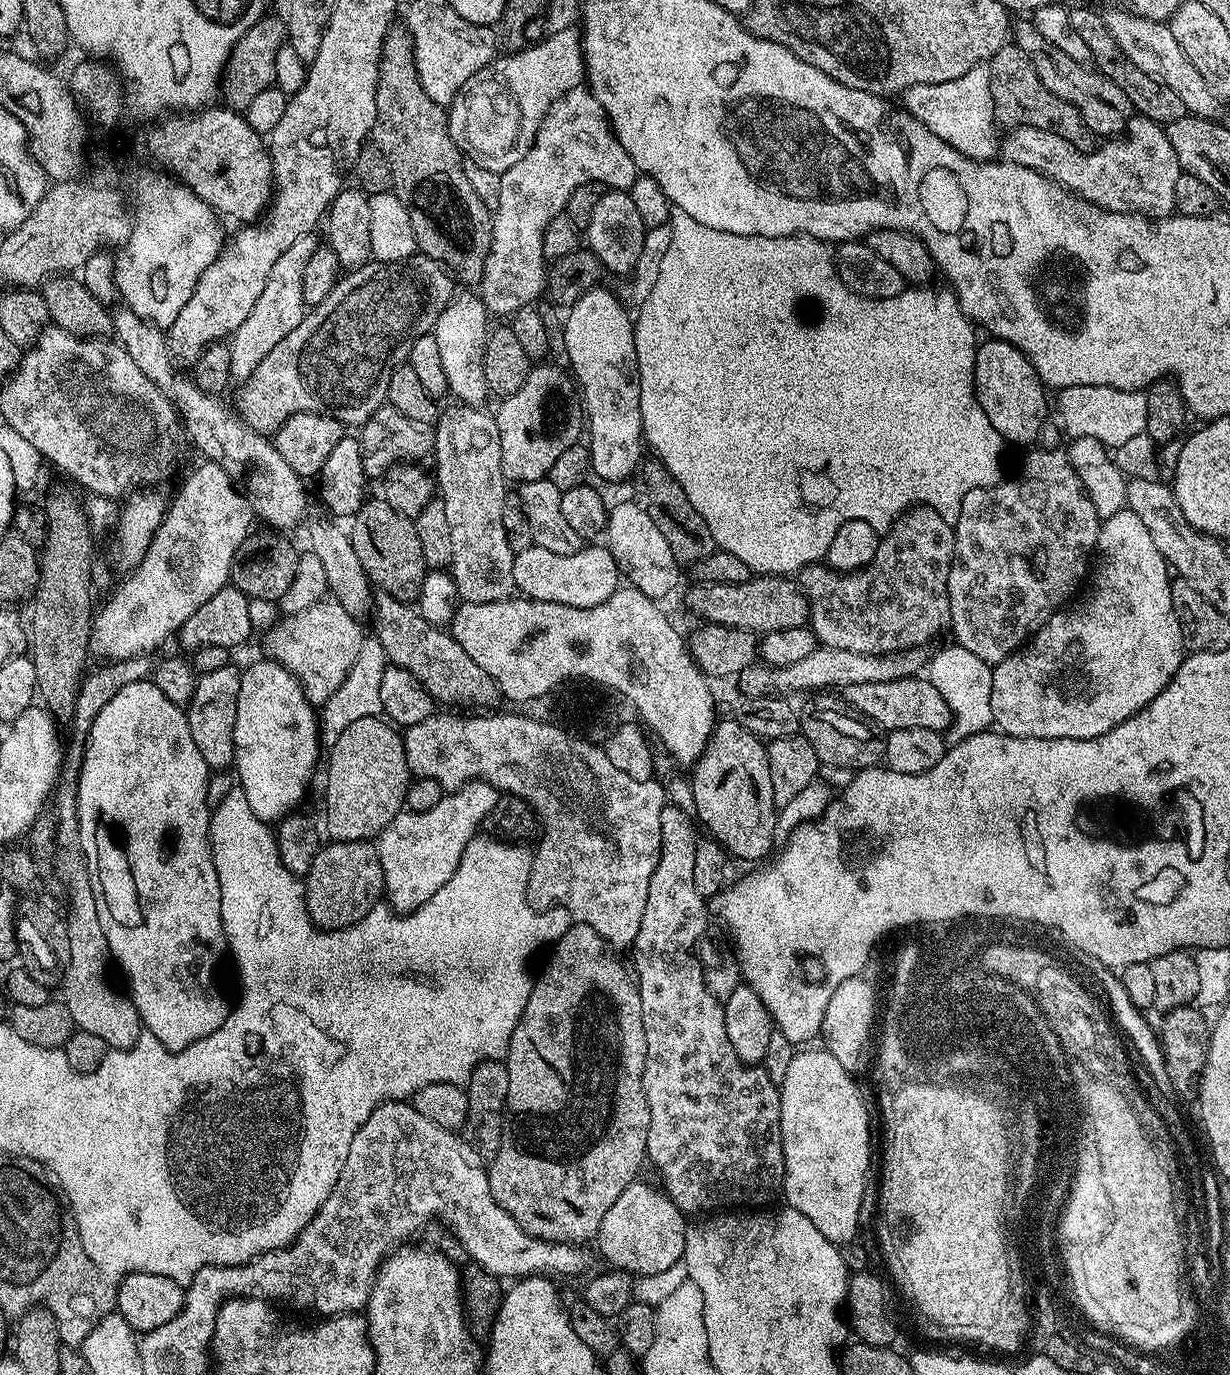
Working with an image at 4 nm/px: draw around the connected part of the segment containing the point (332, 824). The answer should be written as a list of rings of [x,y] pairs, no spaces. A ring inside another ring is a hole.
[[[367,716],[366,718],[360,718],[358,722],[352,722],[350,726],[346,728],[346,730],[343,731],[343,734],[340,735],[339,738],[331,745],[332,747],[332,753],[328,756],[328,781],[324,784],[324,824],[323,827],[326,829],[328,827],[329,837],[331,837],[332,840],[366,840],[371,841],[373,838],[372,836],[376,836],[379,834],[379,832],[384,832],[387,830],[388,827],[393,827],[394,821],[399,817],[402,809],[404,808],[404,799],[406,798],[406,794],[408,793],[408,786],[410,783],[410,773],[408,771],[408,751],[404,749],[404,737],[401,735],[399,731],[387,719],[381,718],[380,716]]]

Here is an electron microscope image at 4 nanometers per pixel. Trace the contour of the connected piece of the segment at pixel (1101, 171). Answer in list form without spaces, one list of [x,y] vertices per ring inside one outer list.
[[[1133,115],[1122,138],[1101,143],[1096,151],[1087,154],[1078,154],[1066,138],[1058,138],[1058,134],[1037,128],[1013,128],[1007,135],[1001,139],[998,149],[1007,163],[1040,172],[1055,184],[1107,212],[1131,212],[1145,218],[1163,218],[1176,207],[1174,185],[1182,171],[1180,163],[1174,154],[1174,146],[1170,146],[1167,131],[1145,116]]]

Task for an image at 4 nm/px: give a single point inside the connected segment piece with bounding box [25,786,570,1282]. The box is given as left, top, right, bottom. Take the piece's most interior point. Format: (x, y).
(175, 1161)

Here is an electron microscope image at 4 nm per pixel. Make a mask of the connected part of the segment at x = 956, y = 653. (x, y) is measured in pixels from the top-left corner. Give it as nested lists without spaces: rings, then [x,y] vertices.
[[[949,644],[949,648],[934,653],[929,664],[927,661],[926,679],[934,686],[934,690],[938,690],[938,694],[942,694],[946,706],[950,706],[952,726],[946,733],[947,739],[959,742],[967,736],[977,736],[979,732],[989,731],[993,727],[990,706],[993,665],[982,662],[982,658],[970,654],[970,650],[966,650],[960,644]]]

